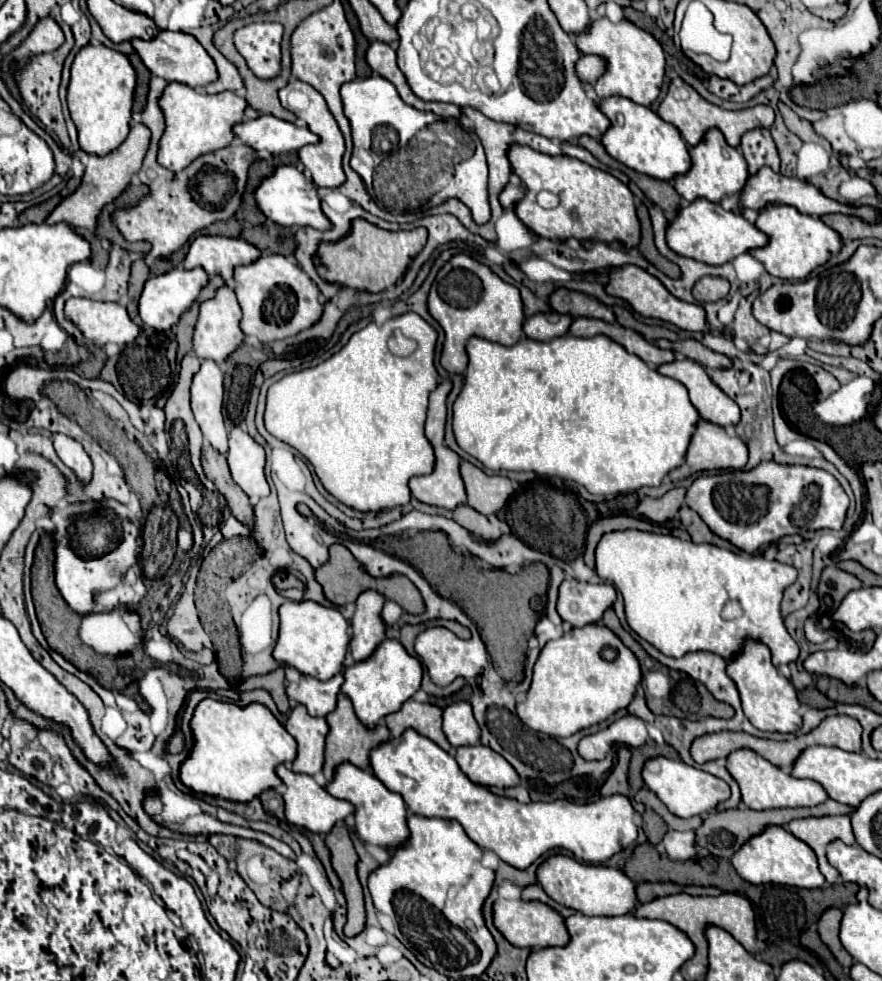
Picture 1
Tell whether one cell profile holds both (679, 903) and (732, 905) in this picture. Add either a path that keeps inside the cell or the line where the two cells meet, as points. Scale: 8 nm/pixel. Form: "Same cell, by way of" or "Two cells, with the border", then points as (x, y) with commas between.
Same cell, by way of (705, 907)

